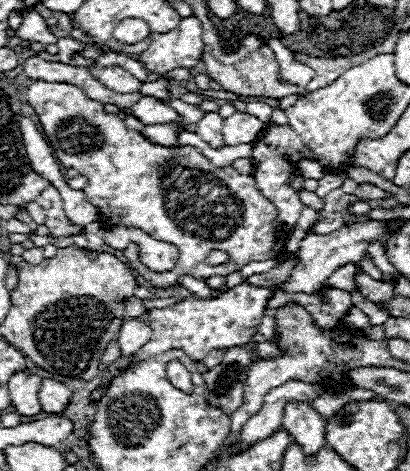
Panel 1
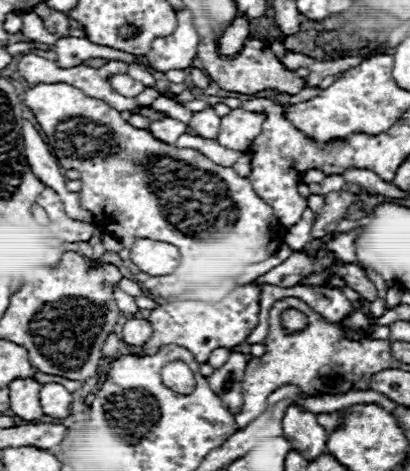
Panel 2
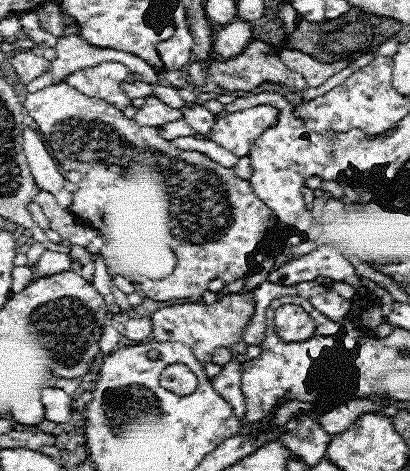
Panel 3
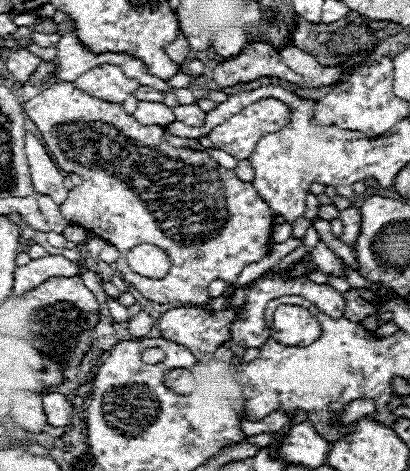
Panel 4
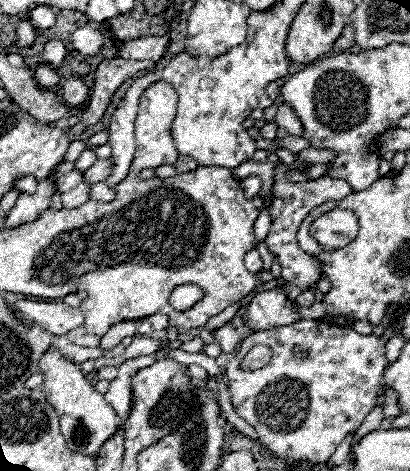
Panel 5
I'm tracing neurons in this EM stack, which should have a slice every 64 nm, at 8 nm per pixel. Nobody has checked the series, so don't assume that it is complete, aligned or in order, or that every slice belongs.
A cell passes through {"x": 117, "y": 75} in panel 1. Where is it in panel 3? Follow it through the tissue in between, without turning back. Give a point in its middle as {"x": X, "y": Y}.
{"x": 139, "y": 89}

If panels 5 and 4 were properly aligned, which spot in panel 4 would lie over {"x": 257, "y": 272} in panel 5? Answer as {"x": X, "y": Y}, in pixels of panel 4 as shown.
{"x": 212, "y": 299}

